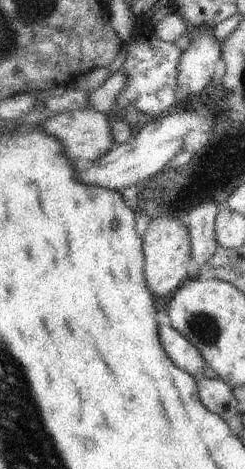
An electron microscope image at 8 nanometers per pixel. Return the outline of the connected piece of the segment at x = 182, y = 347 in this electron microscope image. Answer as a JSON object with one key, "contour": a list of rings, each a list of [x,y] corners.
{"contour":[[[161,326],[161,342],[167,348],[169,358],[183,368],[185,372],[197,376],[199,372],[203,372],[206,362],[203,355],[195,348],[189,339],[183,338],[177,330],[173,330],[171,326]]]}

